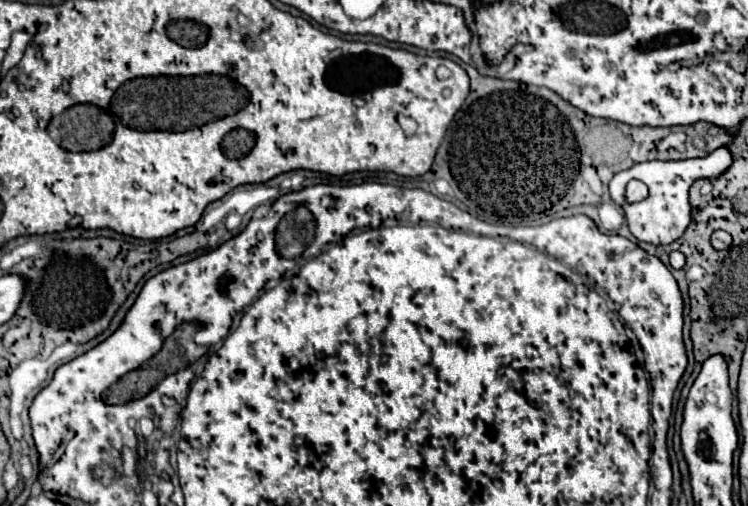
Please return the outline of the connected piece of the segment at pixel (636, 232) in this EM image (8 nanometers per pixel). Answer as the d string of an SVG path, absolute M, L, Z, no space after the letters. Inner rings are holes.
M722 147L712 157L700 157L694 161L646 161L646 163L638 163L638 165L634 165L626 171L620 171L612 177L610 197L612 197L612 201L616 201L624 209L628 227L636 239L646 241L646 243L654 243L654 245L666 245L666 243L672 243L678 237L682 237L682 233L686 231L686 227L692 219L692 215L686 213L690 185L696 179L720 177L730 167L730 163L732 163L732 155L730 155L728 147ZM630 179L640 179L648 185L650 195L644 201L640 201L640 203L628 203L626 201L624 187Z

